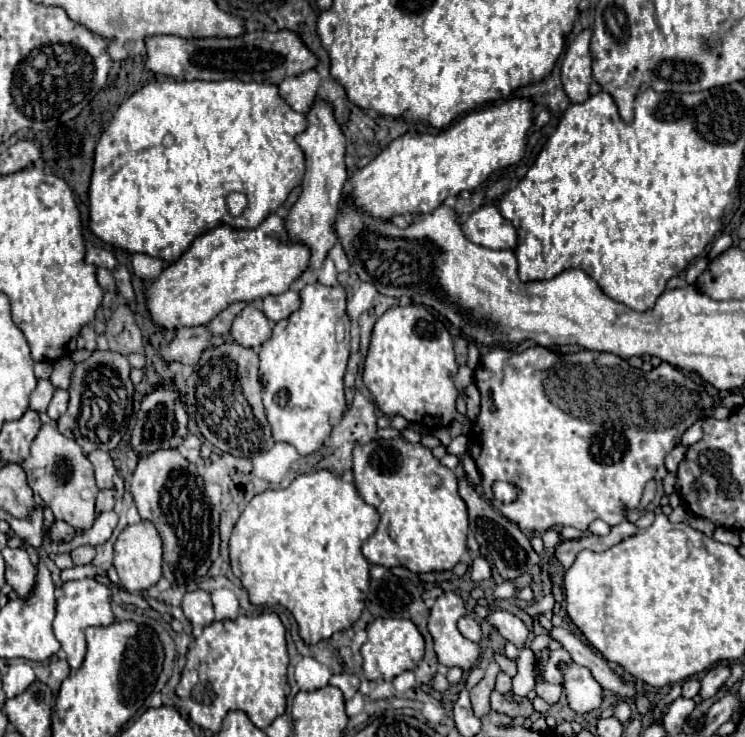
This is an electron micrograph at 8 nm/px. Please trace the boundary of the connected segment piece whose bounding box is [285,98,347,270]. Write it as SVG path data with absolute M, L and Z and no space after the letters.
M315 100L307 110L307 130L295 136L295 142L305 152L305 176L303 176L303 192L295 206L289 210L285 224L291 240L299 240L311 248L311 264L309 270L317 270L327 256L327 252L337 242L333 232L335 212L341 200L341 192L347 180L345 170L345 136L333 116L333 108L327 100Z

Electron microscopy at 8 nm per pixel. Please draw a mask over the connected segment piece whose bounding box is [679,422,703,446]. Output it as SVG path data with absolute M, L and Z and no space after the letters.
M695 422L683 436L681 436L681 446L691 446L691 444L695 444L699 438L703 436L703 430L701 430L701 422Z

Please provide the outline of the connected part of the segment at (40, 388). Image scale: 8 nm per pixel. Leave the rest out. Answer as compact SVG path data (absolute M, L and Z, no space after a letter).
M39 380L37 388L31 394L31 410L39 412L39 414L45 412L47 410L47 404L53 398L53 392L55 392L55 388L53 388L53 384L49 380Z

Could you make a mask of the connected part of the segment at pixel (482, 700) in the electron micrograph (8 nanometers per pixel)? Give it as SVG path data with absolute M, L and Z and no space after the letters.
M491 662L485 668L485 676L481 678L481 682L471 690L471 704L473 704L473 710L475 710L477 718L487 716L487 712L491 710L491 706L489 706L489 694L495 688L495 676L497 676L497 672L499 672L499 664Z

